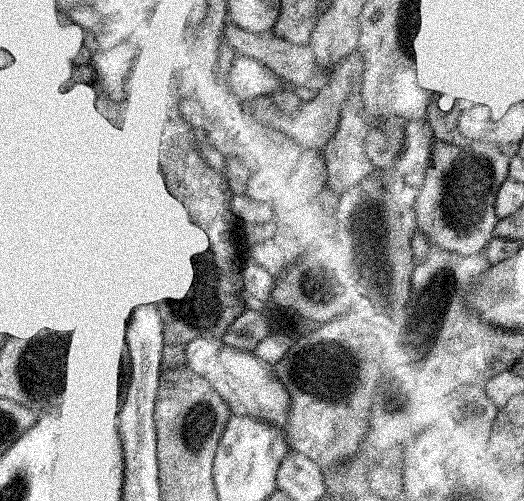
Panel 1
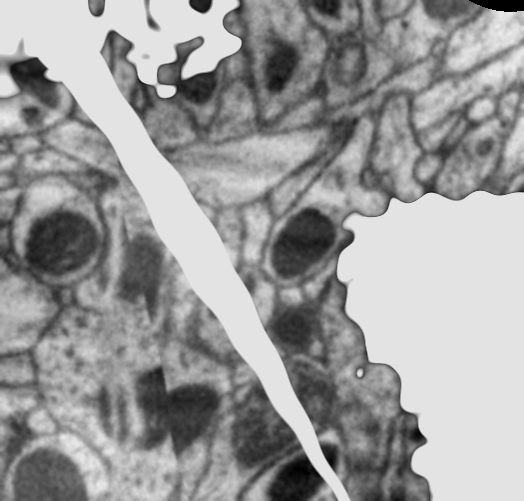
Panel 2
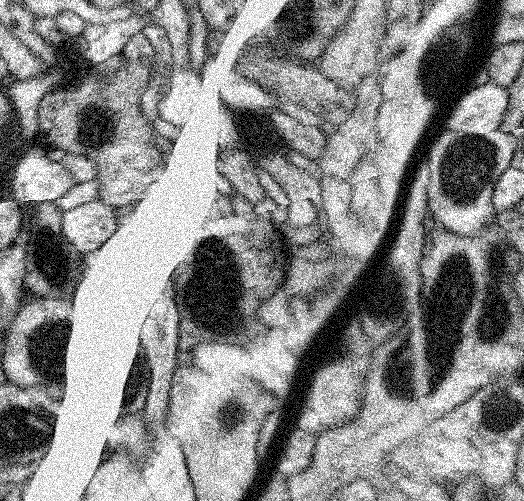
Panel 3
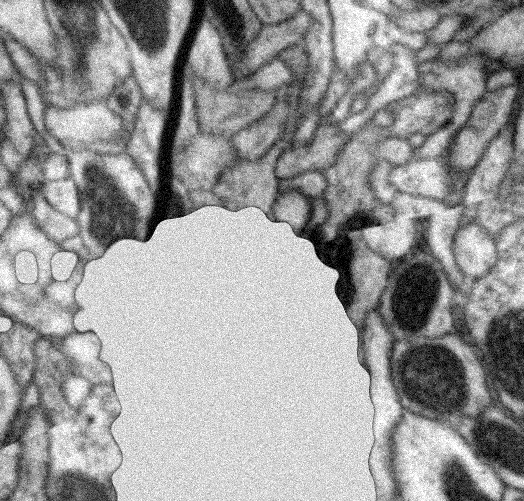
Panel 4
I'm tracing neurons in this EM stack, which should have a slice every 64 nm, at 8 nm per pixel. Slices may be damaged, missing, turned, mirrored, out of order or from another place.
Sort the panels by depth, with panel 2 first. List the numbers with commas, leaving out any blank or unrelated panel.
2, 4, 1, 3

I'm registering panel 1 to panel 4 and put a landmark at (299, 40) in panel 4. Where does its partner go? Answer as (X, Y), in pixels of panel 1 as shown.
(224, 48)

